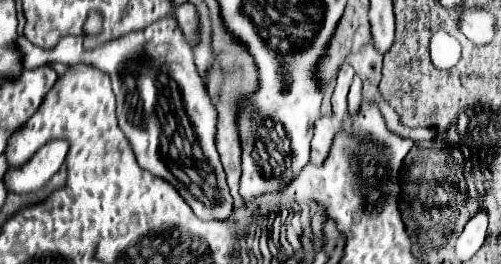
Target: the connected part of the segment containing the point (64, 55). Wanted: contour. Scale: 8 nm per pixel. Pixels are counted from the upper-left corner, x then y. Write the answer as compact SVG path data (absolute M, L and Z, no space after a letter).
M165 16L159 22L153 22L145 30L131 32L119 40L107 42L99 48L85 50L81 38L77 36L65 36L59 40L59 46L53 50L41 50L20 35L17 38L17 46L23 54L23 66L25 68L37 68L43 64L91 64L93 68L99 68L101 72L109 74L113 92L117 96L117 124L123 130L123 134L129 138L137 162L141 168L153 172L153 176L159 176L161 180L169 180L169 184L183 196L183 200L191 206L191 210L201 220L225 220L233 212L233 198L227 188L225 172L219 162L219 154L215 148L215 124L217 124L217 112L207 96L205 86L201 86L201 78L193 64L193 52L189 42L185 40L181 28L177 28L173 16Z

